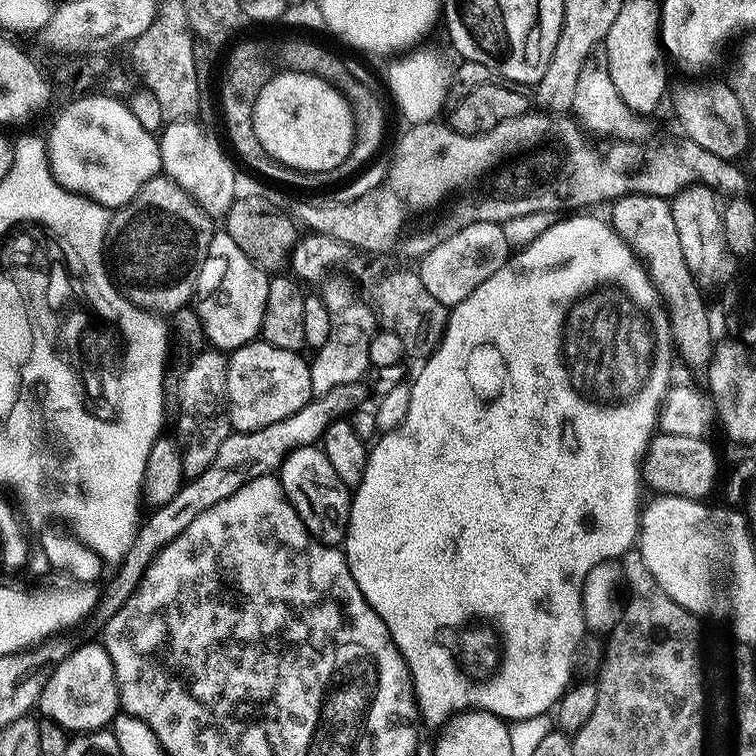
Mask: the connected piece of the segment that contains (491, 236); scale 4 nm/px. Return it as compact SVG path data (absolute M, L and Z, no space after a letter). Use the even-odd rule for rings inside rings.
M476 222L474 226L466 226L466 230L458 230L454 238L446 238L434 246L425 256L421 256L418 261L418 271L422 280L422 286L430 292L431 297L436 299L445 309L451 310L455 304L462 302L494 270L498 270L510 255L510 249L506 242L503 224L494 222Z

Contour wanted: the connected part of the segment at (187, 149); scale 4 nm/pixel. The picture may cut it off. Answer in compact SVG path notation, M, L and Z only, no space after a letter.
M187 118L165 123L158 136L160 141L160 166L163 175L170 177L178 186L182 186L182 190L186 190L186 194L190 194L190 198L194 198L194 202L198 202L198 206L202 206L202 210L207 216L223 218L228 215L228 207L238 199L236 168L232 165L233 157L229 155L226 148L226 153L224 153L224 148L220 145L220 140L214 133L207 132L202 125L195 124L194 121L196 120Z

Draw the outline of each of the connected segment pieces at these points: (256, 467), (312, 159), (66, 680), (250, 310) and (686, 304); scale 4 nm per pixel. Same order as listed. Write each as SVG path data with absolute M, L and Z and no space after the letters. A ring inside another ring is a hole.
M363 383L338 386L336 389L330 390L330 394L309 400L306 406L302 406L302 410L290 414L290 418L282 418L282 422L270 422L270 426L262 426L262 430L233 431L229 434L226 442L222 442L222 447L218 449L214 462L210 462L210 466L206 466L206 470L202 470L202 474L191 477L180 487L178 494L174 494L174 498L170 498L170 502L153 507L149 516L147 513L146 519L136 533L134 546L125 554L123 560L119 561L117 568L120 569L113 576L112 582L104 588L104 597L101 598L100 605L96 608L97 625L108 624L110 618L114 618L114 614L118 614L118 610L122 610L122 606L126 606L126 598L130 598L130 594L134 594L138 582L142 582L142 574L146 574L152 559L166 545L174 542L174 538L178 538L178 534L182 534L182 530L186 530L186 526L190 526L190 522L194 522L194 518L198 518L198 514L202 514L204 510L210 510L210 506L222 502L226 498L230 498L230 494L234 494L234 490L246 486L246 482L259 476L275 473L288 453L293 452L295 448L315 445L323 437L329 422L347 417L355 408L359 408L365 403L364 392L366 396L366 388Z
M277 71L258 94L252 118L254 134L266 154L300 172L342 166L356 141L356 123L347 98L330 82L305 72Z
M103 643L84 644L68 652L47 673L48 681L40 695L38 712L69 734L99 732L107 729L121 711L120 691L116 685L114 666Z
M213 231L208 257L200 267L194 293L194 307L202 322L204 339L213 349L240 348L260 336L262 314L266 314L269 279L265 269L238 250L238 242L230 238L228 231Z
M628 192L611 201L610 208L612 228L632 247L637 260L647 268L652 285L660 291L660 298L668 309L671 343L676 346L681 356L679 359L690 366L707 365L714 347L710 318L705 306L696 301L698 285L682 258L682 244L678 242L678 226L674 226L671 203L662 196Z

